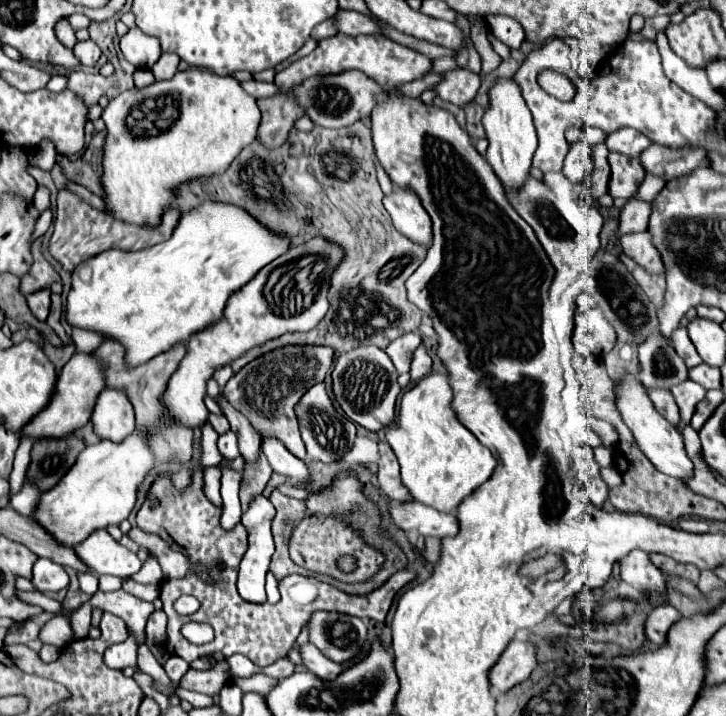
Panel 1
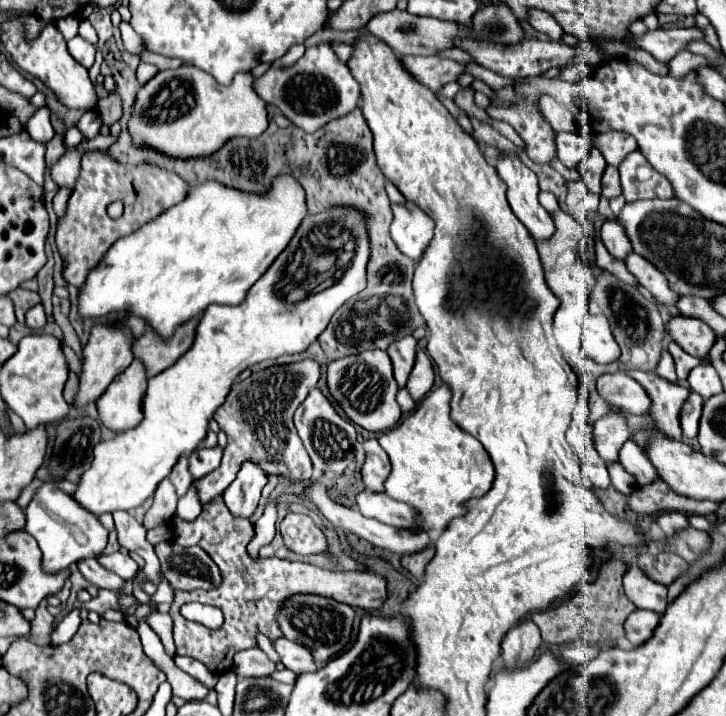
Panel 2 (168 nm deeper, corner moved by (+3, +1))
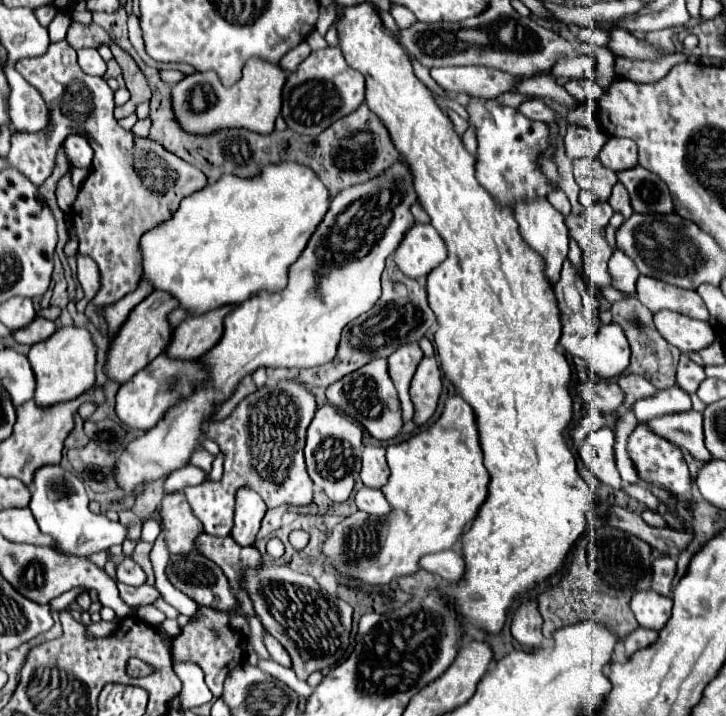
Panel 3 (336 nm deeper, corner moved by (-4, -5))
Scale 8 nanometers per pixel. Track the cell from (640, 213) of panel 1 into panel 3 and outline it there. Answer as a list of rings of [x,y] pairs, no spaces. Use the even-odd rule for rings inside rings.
[[[620,248],[614,250],[614,254],[610,258],[610,264],[608,264],[608,270],[614,278],[614,288],[618,288],[618,290],[622,290],[630,296],[636,292],[634,284],[636,284],[636,278],[640,276],[638,266]]]

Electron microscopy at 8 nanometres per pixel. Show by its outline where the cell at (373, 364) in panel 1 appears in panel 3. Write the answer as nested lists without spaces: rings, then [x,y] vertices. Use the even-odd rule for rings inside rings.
[[[376,358],[366,364],[362,370],[356,370],[342,380],[334,382],[326,390],[326,398],[332,406],[344,410],[352,418],[356,418],[374,438],[390,440],[402,432],[402,408],[396,394],[396,388],[388,374],[388,364],[384,358]]]

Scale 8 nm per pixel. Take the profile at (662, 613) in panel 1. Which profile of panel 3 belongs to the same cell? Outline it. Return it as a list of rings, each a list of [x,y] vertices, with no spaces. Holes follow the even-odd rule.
[[[636,628],[632,634],[628,634],[628,636],[624,638],[626,656],[638,652],[640,648],[650,646],[656,638],[658,638],[658,632],[654,632],[654,630],[648,630],[648,628]]]

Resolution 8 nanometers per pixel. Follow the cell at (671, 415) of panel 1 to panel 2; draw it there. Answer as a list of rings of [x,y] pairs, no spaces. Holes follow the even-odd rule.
[[[625,372],[599,376],[597,392],[605,402],[621,406],[631,414],[647,414],[649,410],[649,398],[645,390]]]

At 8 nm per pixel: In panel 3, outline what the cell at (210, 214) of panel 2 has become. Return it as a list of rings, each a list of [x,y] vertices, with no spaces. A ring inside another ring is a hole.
[[[282,162],[282,164],[270,164],[262,170],[260,176],[256,178],[238,178],[232,174],[222,176],[216,184],[202,188],[200,192],[194,192],[192,196],[188,196],[186,200],[182,200],[178,212],[174,212],[172,220],[164,220],[162,224],[154,226],[154,230],[146,232],[140,240],[140,252],[142,252],[142,280],[150,280],[154,290],[164,290],[168,292],[172,298],[178,300],[180,308],[188,310],[190,316],[198,316],[204,312],[210,312],[214,308],[222,308],[222,306],[236,306],[242,304],[244,300],[250,300],[250,296],[256,296],[258,292],[280,292],[282,288],[286,288],[288,282],[288,266],[302,254],[302,250],[306,248],[306,242],[310,240],[312,232],[316,230],[316,226],[322,222],[324,214],[328,210],[328,190],[326,186],[318,180],[318,176],[300,164],[294,162]]]

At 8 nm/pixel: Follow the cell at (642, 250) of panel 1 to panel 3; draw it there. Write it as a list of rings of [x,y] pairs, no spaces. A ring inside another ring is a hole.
[[[640,276],[636,284],[638,300],[650,308],[652,312],[672,310],[696,320],[708,320],[708,310],[694,290],[682,290],[678,286],[666,284],[662,280],[654,280],[650,276]]]

